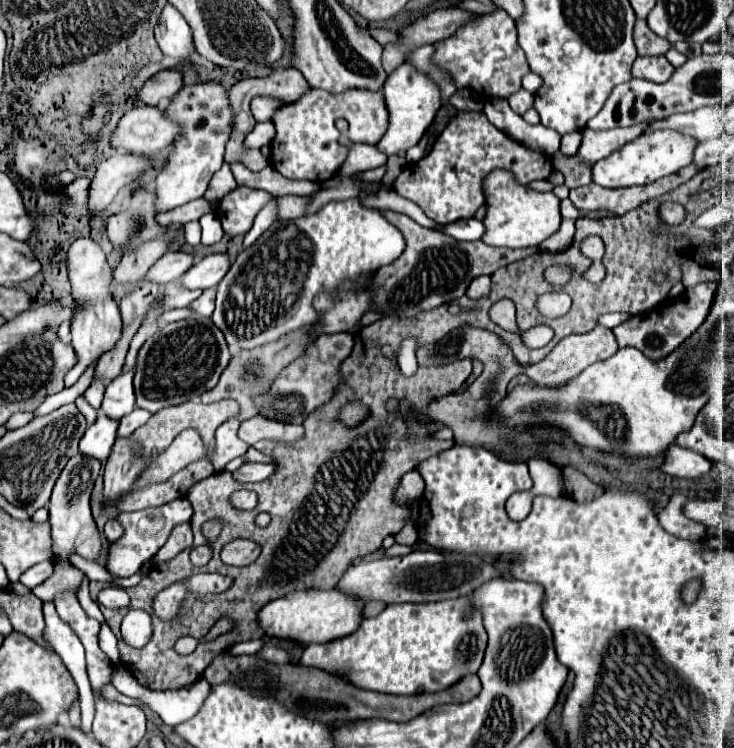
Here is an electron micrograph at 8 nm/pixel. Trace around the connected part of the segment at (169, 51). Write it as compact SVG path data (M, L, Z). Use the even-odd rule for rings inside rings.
M171 3L161 11L159 23L155 25L155 39L167 57L177 59L181 65L191 63L191 53L195 53L191 29L185 17Z

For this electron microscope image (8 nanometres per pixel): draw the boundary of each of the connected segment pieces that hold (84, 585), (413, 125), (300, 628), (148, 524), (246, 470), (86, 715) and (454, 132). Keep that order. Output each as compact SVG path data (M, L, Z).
M85 575L83 581L81 581L81 587L79 587L77 597L79 597L79 603L81 603L81 607L85 609L85 613L87 613L89 617L97 619L99 623L103 623L103 615L101 615L101 611L99 611L99 605L89 597L89 579L87 579L87 575Z
M403 63L401 67L397 67L397 71L393 71L387 77L383 85L383 93L389 109L389 129L383 135L383 139L377 143L377 147L385 155L397 155L413 147L421 139L421 135L427 131L435 113L441 107L441 89L429 75L421 73L411 63Z
M311 589L311 591L295 591L267 603L257 613L257 621L267 637L289 639L307 647L311 643L329 643L333 639L341 639L357 631L361 623L361 609L363 609L361 601L341 595L335 589L329 589L329 591Z
M175 499L175 501L165 503L161 507L143 509L143 511L137 511L137 513L119 513L117 521L123 527L123 535L115 543L111 543L111 547L109 547L107 565L105 565L107 571L111 575L117 575L117 577L129 577L129 575L137 573L141 563L145 559L151 559L163 547L163 543L167 541L171 529L177 523L191 521L191 515L193 515L193 507L187 499Z
M243 463L237 471L233 471L233 479L239 483L255 483L267 479L273 471L275 467L267 463Z
M43 603L43 615L45 615L45 639L53 645L55 653L59 653L59 657L63 659L63 663L67 665L71 677L75 679L75 685L79 689L79 702L81 709L81 729L92 732L92 723L95 715L95 703L93 703L93 691L91 691L91 683L85 671L85 651L83 645L79 641L79 637L75 635L75 631L61 621L61 617L55 611L53 603Z
M459 113L437 137L427 157L409 167L403 167L393 189L401 197L417 203L429 219L437 223L451 223L473 217L475 211L485 203L481 187L483 177L487 177L497 167L513 171L517 183L521 185L547 179L553 173L551 159L545 153L529 151L529 147L517 143L499 131L493 123L489 123L485 113Z

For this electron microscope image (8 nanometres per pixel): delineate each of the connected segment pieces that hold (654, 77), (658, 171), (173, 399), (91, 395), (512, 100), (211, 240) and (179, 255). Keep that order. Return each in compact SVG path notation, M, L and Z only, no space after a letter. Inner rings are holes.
M637 57L631 75L653 83L665 83L673 71L675 67L665 57Z
M659 129L641 133L637 139L625 143L609 157L597 161L593 165L593 181L603 187L631 187L631 185L649 185L665 175L677 173L681 167L687 167L693 161L693 151L697 141L689 135L683 135L673 129Z
M189 317L177 323L169 323L147 339L137 355L135 369L135 397L137 407L157 413L171 405L181 405L193 397L213 389L225 371L231 353L223 333L213 325L209 317Z
M93 379L91 387L85 391L85 399L87 399L89 405L91 405L93 409L97 409L97 411L99 411L101 401L103 401L103 391L105 391L105 383L103 383L101 379Z
M523 87L519 91L515 91L515 93L511 93L507 101L513 107L513 111L517 111L519 115L523 115L527 109L533 107L533 95L529 91L525 91Z
M207 213L203 215L199 219L199 223L202 229L201 244L205 246L213 245L223 238L224 232L216 214Z
M177 251L177 253L169 253L163 255L147 273L145 279L155 281L159 285L165 285L169 281L177 281L185 271L189 271L189 267L193 267L195 263L195 255L187 253L187 251Z

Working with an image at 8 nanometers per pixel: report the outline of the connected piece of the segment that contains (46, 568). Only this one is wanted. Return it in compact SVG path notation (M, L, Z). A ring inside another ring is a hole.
M45 561L45 563L37 563L33 567L29 567L23 575L21 575L21 583L27 585L29 589L37 587L39 583L43 583L47 577L51 577L53 573L53 561Z

